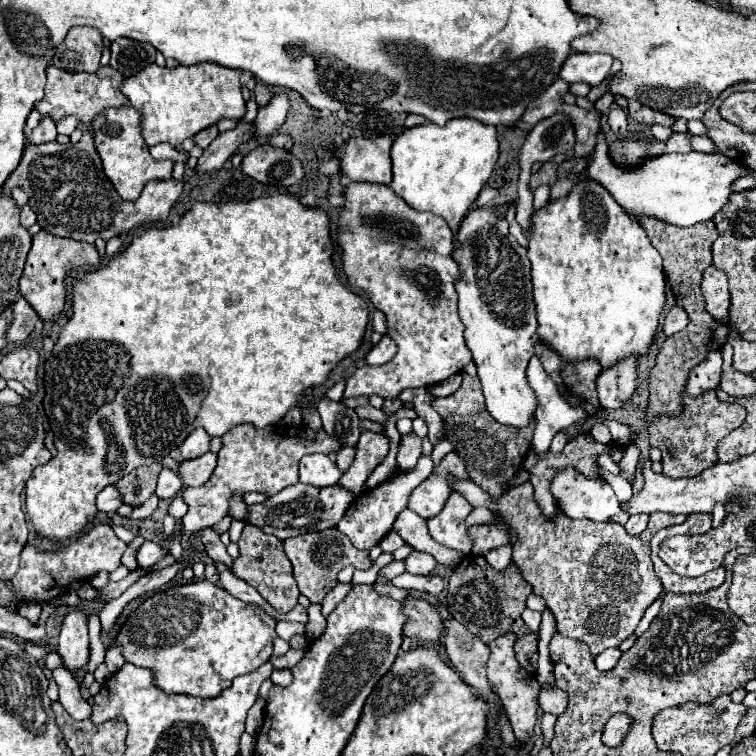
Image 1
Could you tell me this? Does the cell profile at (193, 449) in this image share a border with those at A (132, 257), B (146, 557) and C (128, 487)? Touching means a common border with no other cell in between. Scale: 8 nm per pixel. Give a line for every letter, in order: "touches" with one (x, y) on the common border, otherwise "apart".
A: touches (192, 431)
B: apart
C: apart

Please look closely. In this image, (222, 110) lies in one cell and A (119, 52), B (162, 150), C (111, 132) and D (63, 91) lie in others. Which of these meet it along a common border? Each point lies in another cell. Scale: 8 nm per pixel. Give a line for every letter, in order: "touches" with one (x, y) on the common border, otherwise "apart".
A: touches (139, 70)
B: touches (165, 143)
C: touches (139, 124)
D: touches (121, 91)

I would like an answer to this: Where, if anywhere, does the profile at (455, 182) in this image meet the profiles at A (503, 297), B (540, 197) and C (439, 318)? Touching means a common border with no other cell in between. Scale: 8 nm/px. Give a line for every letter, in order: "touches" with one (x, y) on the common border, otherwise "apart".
A: touches (459, 230)
B: apart
C: touches (420, 210)

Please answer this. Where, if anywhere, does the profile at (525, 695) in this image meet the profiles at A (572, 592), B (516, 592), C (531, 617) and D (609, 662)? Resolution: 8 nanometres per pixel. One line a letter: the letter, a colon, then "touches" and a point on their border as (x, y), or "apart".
A: touches (537, 681)
B: touches (513, 651)
C: apart
D: apart

